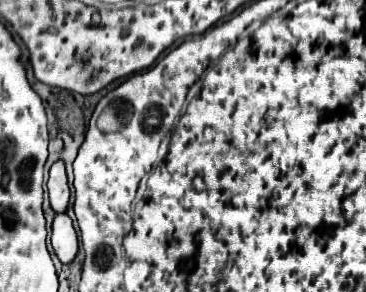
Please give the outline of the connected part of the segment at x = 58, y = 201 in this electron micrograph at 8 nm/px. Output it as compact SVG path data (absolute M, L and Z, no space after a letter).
M57 160L51 166L47 188L49 188L51 208L55 212L65 212L67 210L67 204L69 204L69 184L67 184L67 174L65 174L63 160Z

